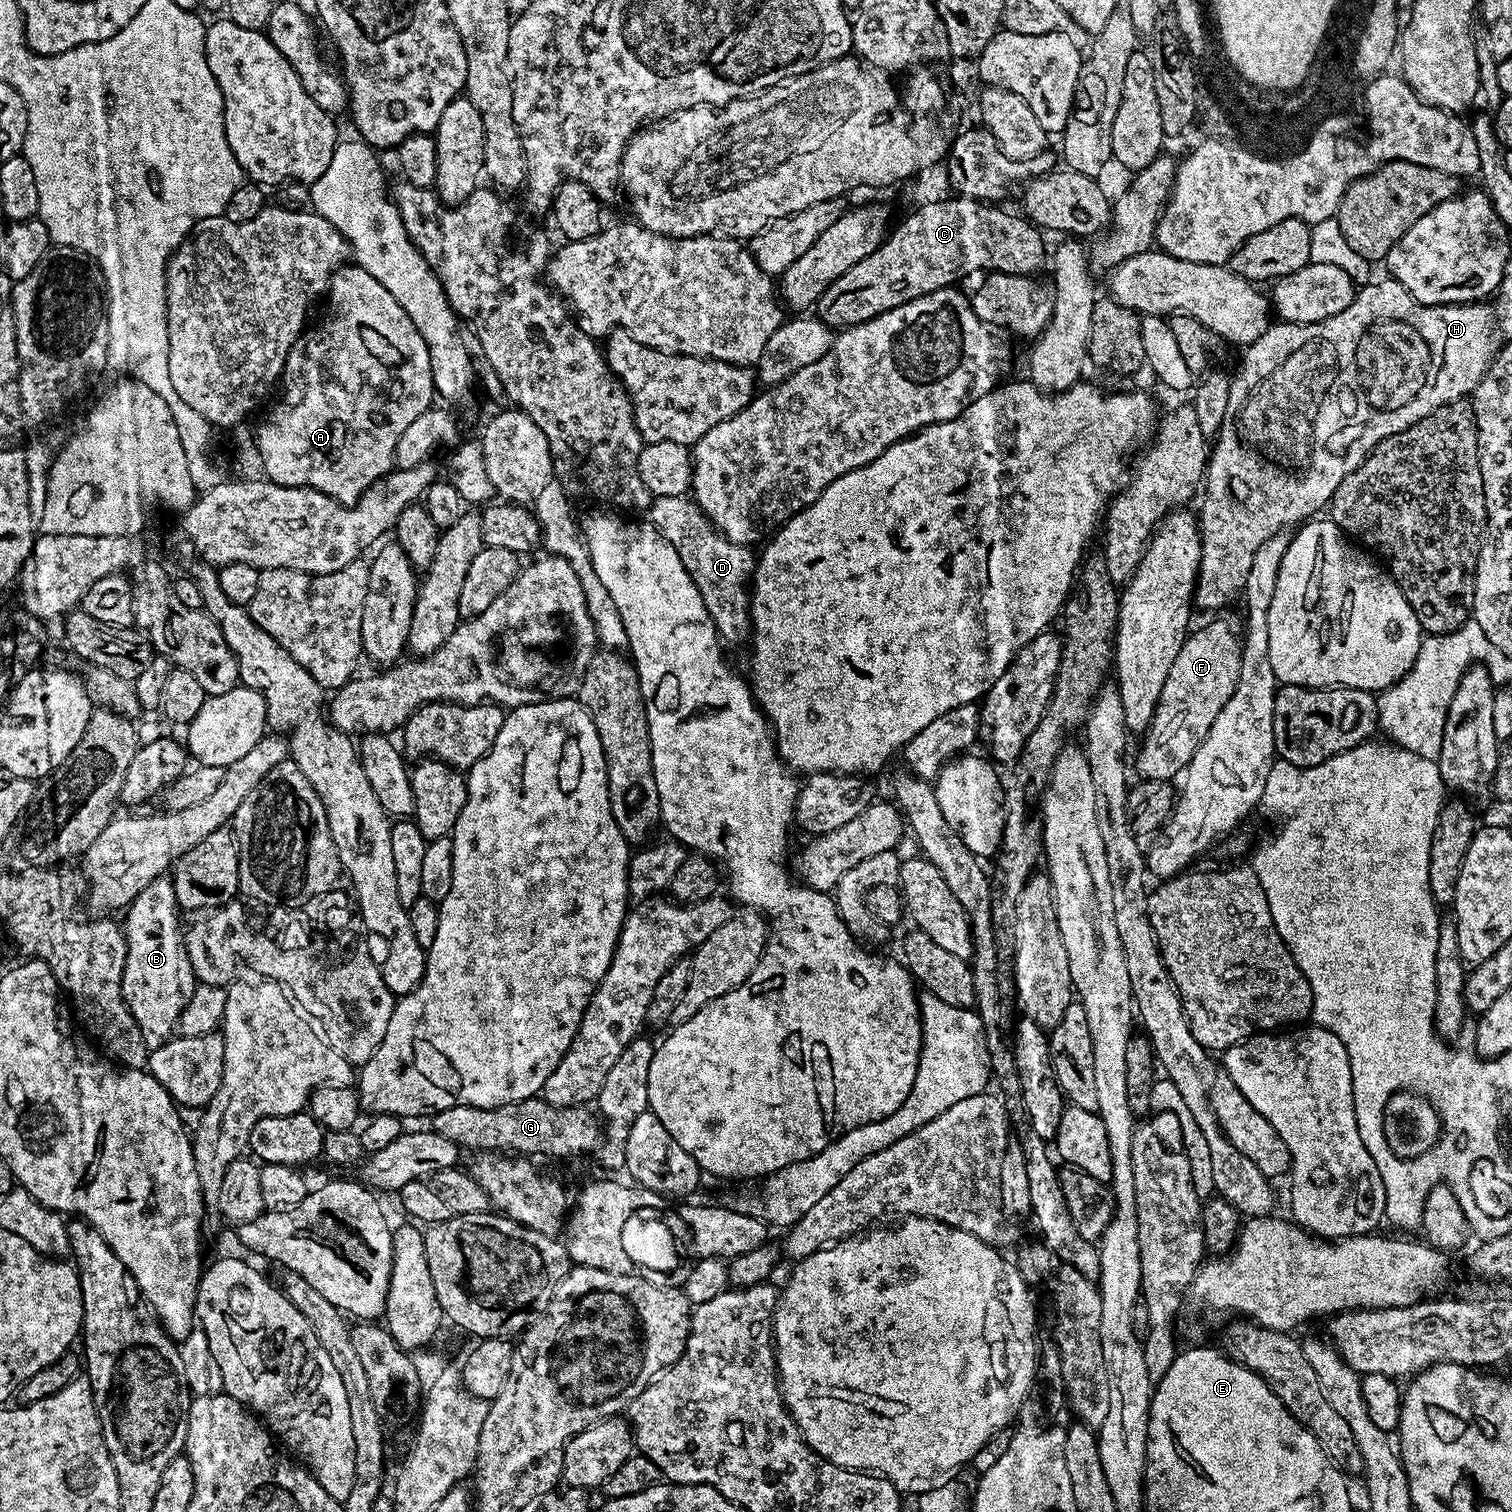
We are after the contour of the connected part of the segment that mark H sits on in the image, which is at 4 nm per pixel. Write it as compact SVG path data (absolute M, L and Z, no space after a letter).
M1383 278L1373 279L1371 283L1363 285L1357 291L1356 297L1342 310L1342 314L1334 314L1322 322L1313 324L1290 324L1287 322L1273 323L1267 331L1263 332L1253 344L1243 349L1244 357L1240 360L1240 369L1231 377L1228 389L1230 390L1230 402L1226 402L1226 418L1222 418L1222 426L1214 438L1208 453L1208 471L1204 473L1202 496L1204 501L1198 511L1198 523L1200 526L1200 545L1202 546L1202 558L1200 559L1200 574L1196 582L1196 595L1194 604L1200 608L1220 608L1228 604L1232 599L1239 597L1246 586L1246 574L1250 574L1250 566L1254 566L1254 554L1272 536L1291 529L1309 518L1315 517L1320 507L1331 501L1334 490L1358 467L1365 458L1390 434L1398 434L1414 422L1434 414L1442 406L1450 402L1467 397L1475 392L1478 382L1488 373L1488 366L1494 359L1494 347L1492 348L1492 336L1494 337L1494 312L1487 303L1473 302L1471 304L1423 304L1418 302L1396 280Z

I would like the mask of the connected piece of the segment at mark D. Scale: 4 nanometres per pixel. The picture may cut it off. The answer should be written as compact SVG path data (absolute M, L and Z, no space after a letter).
M687 495L655 497L646 515L662 538L678 550L678 558L682 558L686 574L690 574L694 586L698 586L698 594L702 594L702 602L706 602L706 610L721 641L740 644L744 640L745 643L750 632L750 581L757 562L753 549L747 544L730 542Z

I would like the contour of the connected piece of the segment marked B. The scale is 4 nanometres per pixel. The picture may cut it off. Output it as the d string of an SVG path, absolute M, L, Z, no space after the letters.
M162 875L150 882L150 886L128 905L123 916L126 966L122 994L142 1030L144 1045L151 1050L173 1039L178 1014L182 1014L186 1002L190 1002L198 983L184 945L184 932L180 928L182 913L176 904L171 879Z

